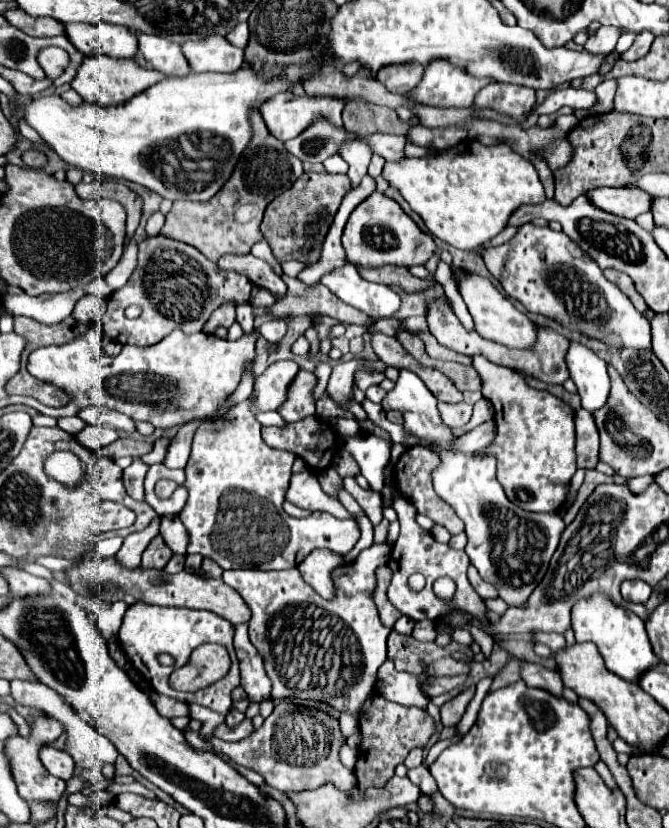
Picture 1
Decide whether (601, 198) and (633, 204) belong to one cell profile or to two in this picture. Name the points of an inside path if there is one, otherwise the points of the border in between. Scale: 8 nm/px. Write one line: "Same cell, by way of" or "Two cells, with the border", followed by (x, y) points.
Same cell, by way of (617, 202)

